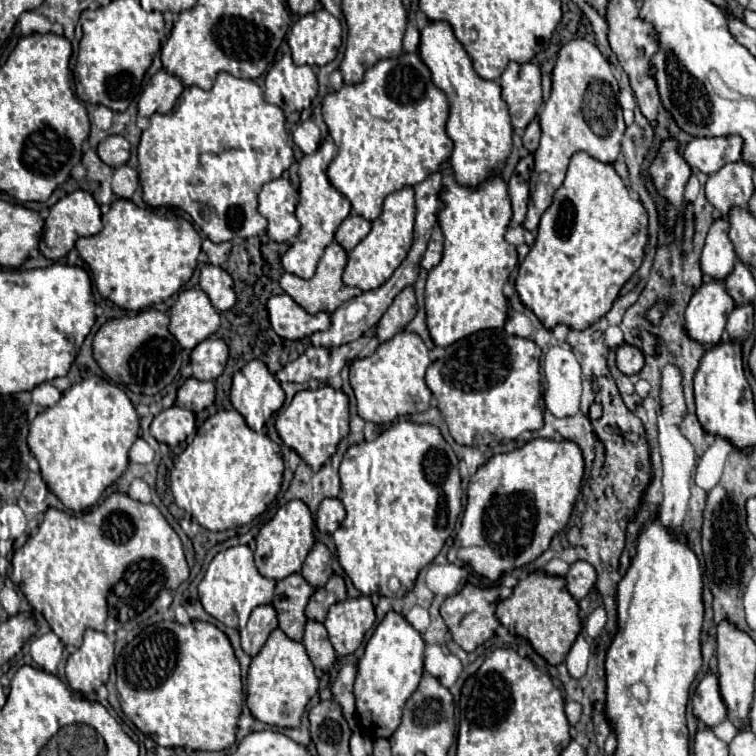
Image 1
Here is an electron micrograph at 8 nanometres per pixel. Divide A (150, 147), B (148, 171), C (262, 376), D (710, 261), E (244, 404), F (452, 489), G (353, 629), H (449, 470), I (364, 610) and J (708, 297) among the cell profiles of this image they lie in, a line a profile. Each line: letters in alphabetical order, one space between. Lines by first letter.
A B
C E
D
F H
G I
J

